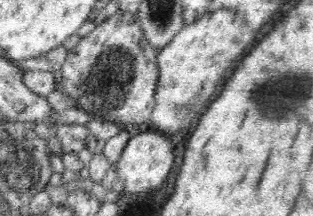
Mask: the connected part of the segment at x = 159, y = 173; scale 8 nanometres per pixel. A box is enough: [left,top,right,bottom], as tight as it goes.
[115,129,173,194]

